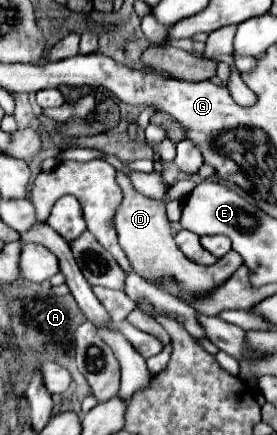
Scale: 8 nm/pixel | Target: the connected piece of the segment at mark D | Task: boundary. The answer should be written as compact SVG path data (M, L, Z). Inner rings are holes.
M116 171L116 183L124 191L124 199L118 205L116 215L114 215L114 227L118 233L118 241L126 253L132 269L140 277L144 277L146 281L160 283L166 279L174 279L178 283L182 299L184 297L204 297L210 291L214 291L218 285L222 285L228 277L232 277L232 273L242 265L242 257L236 251L226 253L212 267L192 263L174 243L174 235L172 235L172 227L170 227L170 221L168 221L166 211L164 211L164 203L152 201L152 199L140 195L132 187L130 177L124 175L122 171Z

